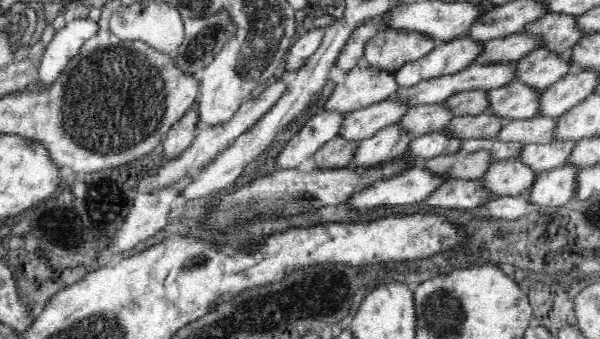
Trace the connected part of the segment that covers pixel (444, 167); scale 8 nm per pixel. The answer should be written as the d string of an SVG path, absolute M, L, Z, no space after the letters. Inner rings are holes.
M481 148L477 151L458 152L436 155L426 159L421 167L429 168L433 172L447 172L451 177L461 179L479 179L489 171L493 163L493 150Z

